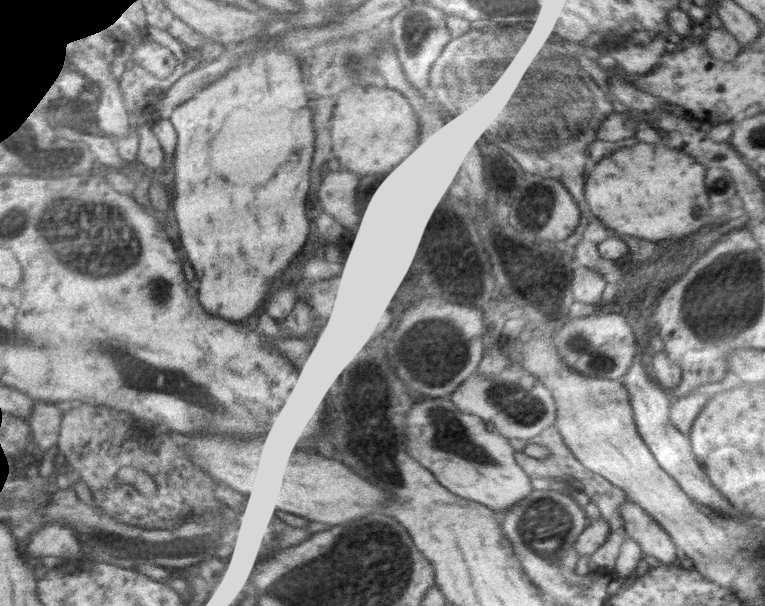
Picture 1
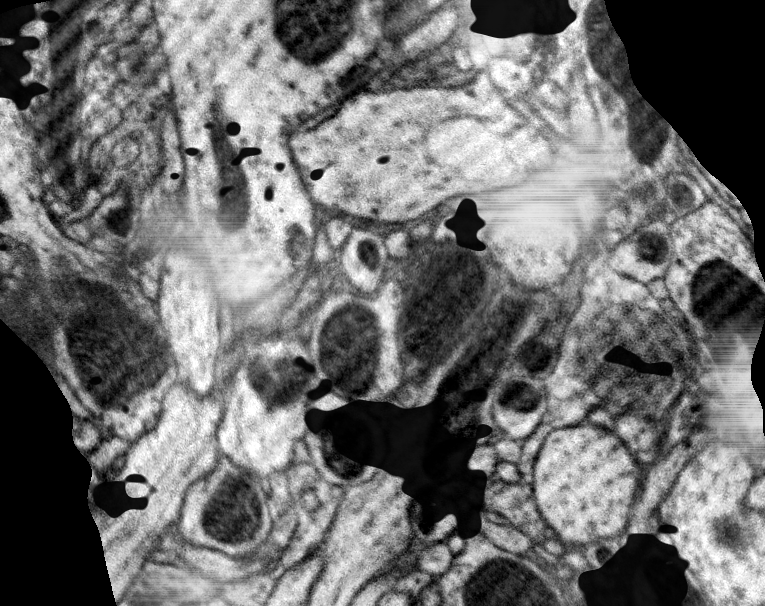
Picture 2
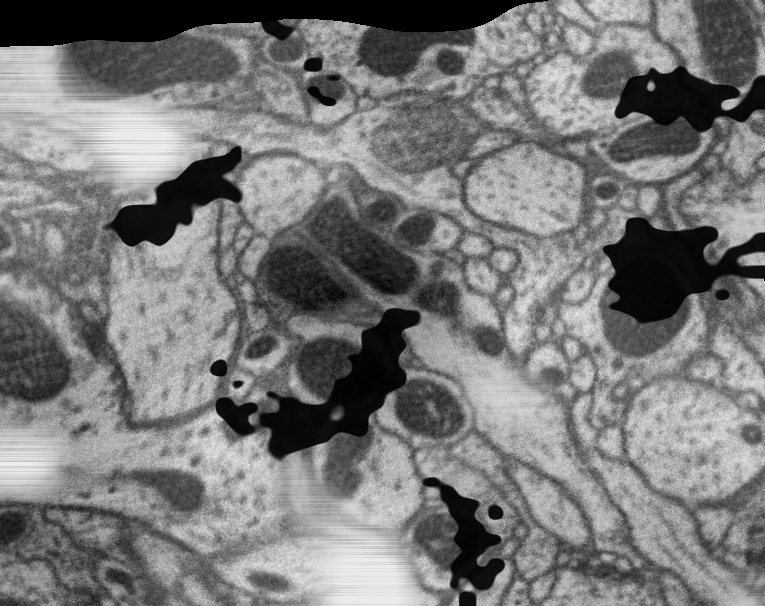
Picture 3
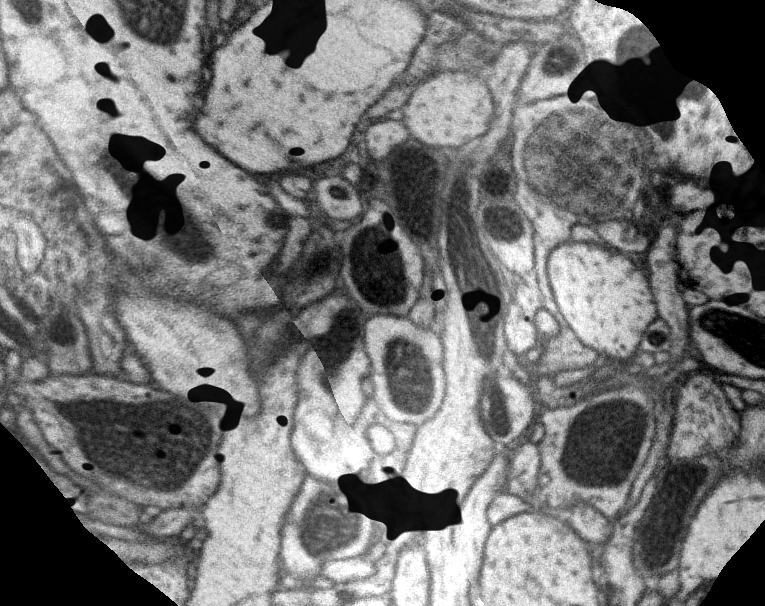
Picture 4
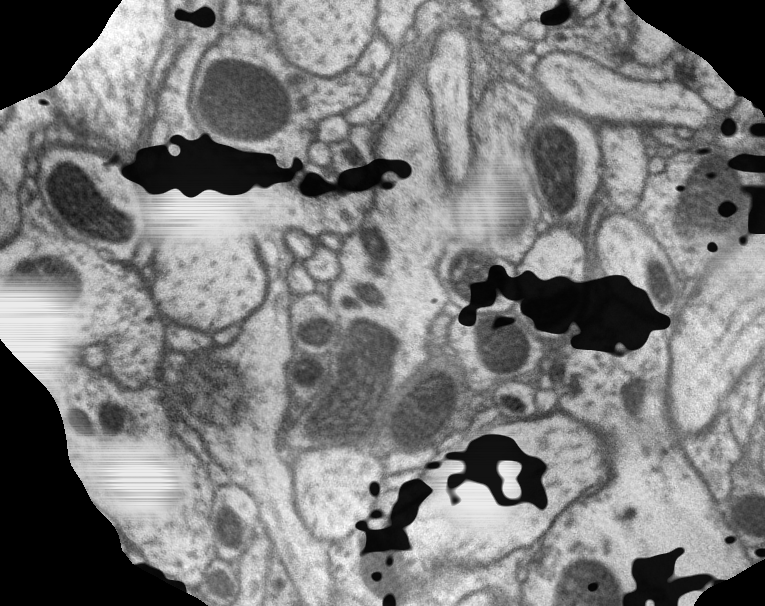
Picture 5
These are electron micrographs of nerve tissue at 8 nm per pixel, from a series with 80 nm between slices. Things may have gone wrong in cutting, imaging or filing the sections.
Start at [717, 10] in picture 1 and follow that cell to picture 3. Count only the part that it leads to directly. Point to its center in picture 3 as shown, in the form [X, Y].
[566, 3]

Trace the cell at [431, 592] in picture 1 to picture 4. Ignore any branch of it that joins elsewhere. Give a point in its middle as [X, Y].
[172, 522]

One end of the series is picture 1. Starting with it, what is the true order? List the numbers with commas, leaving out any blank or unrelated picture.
1, 4, 2, 3, 5

